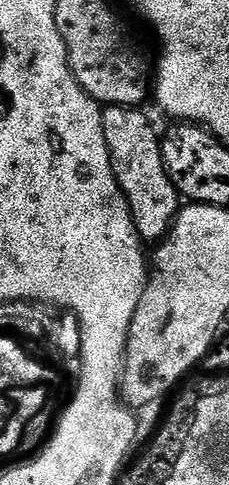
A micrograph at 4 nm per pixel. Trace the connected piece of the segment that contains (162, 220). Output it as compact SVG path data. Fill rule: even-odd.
M109 104L104 108L102 126L106 134L106 146L110 150L114 178L128 200L136 233L144 242L163 240L172 229L172 223L176 221L176 213L182 207L182 197L174 182L170 182L170 174L164 165L160 149L161 133L156 133L151 118L144 110L117 104Z

